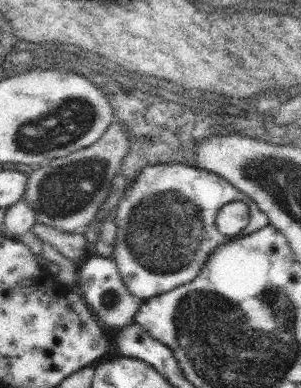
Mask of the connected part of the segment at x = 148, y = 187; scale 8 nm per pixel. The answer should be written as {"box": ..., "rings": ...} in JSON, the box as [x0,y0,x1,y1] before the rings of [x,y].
{"box":[113,164,267,302],"rings":[[[189,164],[147,166],[117,206],[113,260],[129,296],[147,302],[175,290],[179,284],[191,282],[215,246],[233,240],[215,226],[217,210],[229,202],[245,202],[249,208],[249,222],[239,236],[253,234],[267,226],[267,216],[261,214],[257,204],[217,174]]]}

